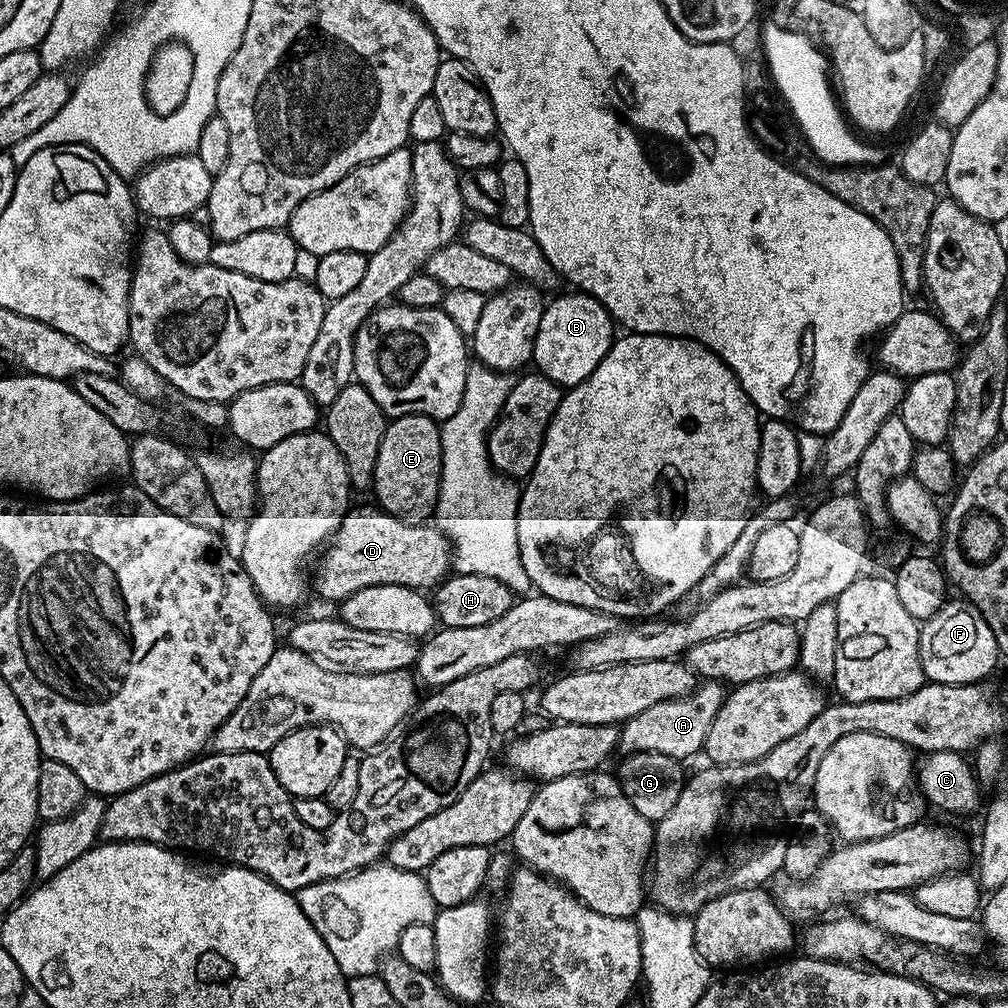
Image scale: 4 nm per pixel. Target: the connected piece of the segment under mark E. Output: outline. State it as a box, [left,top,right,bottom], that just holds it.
[371,416,441,522]

